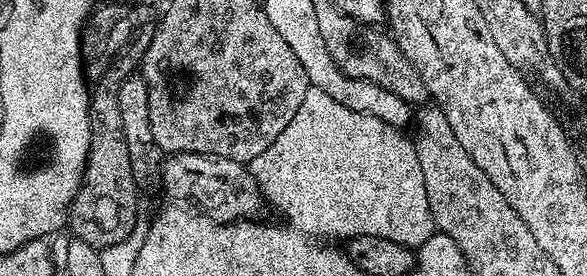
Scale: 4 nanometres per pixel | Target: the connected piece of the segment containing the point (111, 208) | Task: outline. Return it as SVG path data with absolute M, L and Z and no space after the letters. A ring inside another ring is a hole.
M141 26L134 38L115 59L107 64L106 73L99 76L100 84L90 91L88 120L92 130L92 140L88 150L88 168L84 170L84 182L80 192L68 208L67 226L72 226L71 234L97 249L118 245L134 229L138 208L136 191L138 184L131 172L130 150L123 136L122 116L119 109L119 87L129 76L135 76L143 64L146 49L150 49L153 28Z

